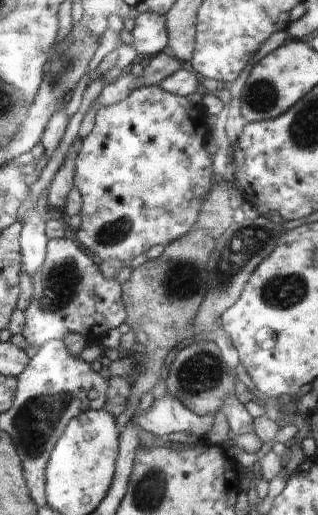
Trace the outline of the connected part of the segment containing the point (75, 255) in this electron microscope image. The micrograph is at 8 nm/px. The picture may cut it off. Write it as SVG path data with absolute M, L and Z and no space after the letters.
M73 233L50 241L42 269L33 278L35 300L26 312L28 323L22 332L29 343L42 347L54 340L66 341L72 333L97 342L95 338L104 337L125 322L121 286L103 274L100 262Z

